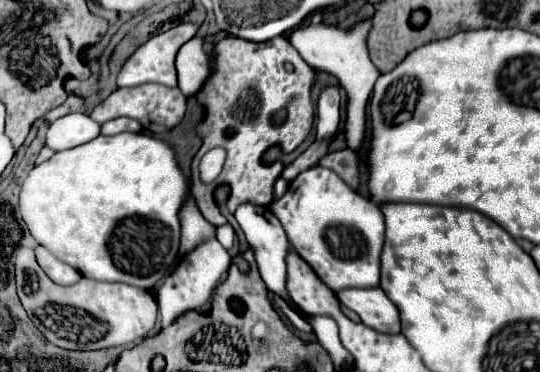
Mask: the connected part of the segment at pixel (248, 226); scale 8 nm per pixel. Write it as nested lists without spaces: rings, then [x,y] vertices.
[[[241,204],[235,212],[235,218],[237,218],[237,222],[239,222],[239,226],[247,238],[249,248],[255,254],[255,262],[257,262],[257,268],[259,268],[259,274],[261,274],[265,286],[270,292],[282,299],[290,299],[286,290],[287,265],[285,260],[285,254],[287,254],[287,248],[290,248],[290,244],[287,242],[287,236],[283,232],[281,224],[275,220],[271,210],[255,206],[255,204]]]

